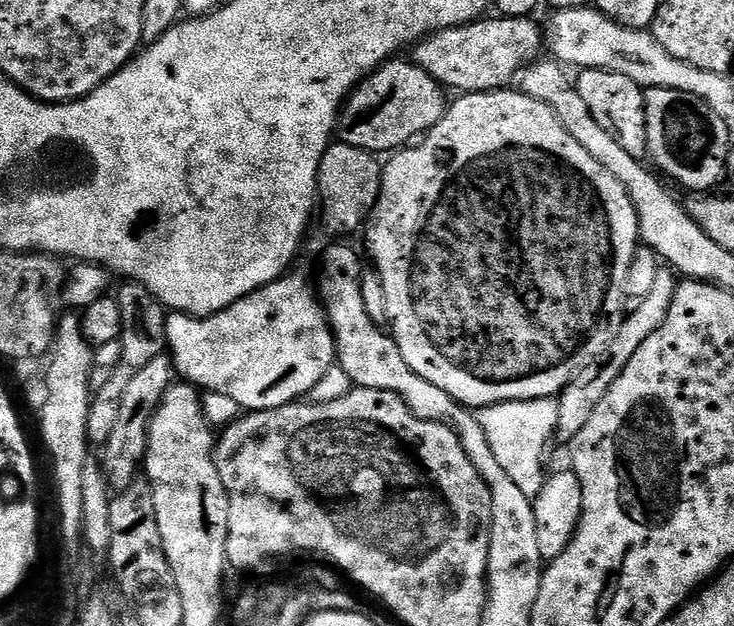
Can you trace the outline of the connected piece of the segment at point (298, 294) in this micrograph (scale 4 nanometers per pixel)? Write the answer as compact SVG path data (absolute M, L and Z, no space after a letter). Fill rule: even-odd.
M285 274L280 279L254 290L246 298L234 302L226 310L222 310L213 316L187 316L184 312L172 312L166 322L166 338L168 339L166 348L172 358L172 367L178 373L181 381L187 382L204 392L217 392L218 394L230 394L234 402L242 410L248 412L261 412L262 410L274 410L278 406L295 404L301 398L307 397L314 386L322 379L322 374L330 370L336 364L336 340L332 337L332 327L328 324L328 316L324 313L324 305L320 302L317 289L304 276L291 276Z

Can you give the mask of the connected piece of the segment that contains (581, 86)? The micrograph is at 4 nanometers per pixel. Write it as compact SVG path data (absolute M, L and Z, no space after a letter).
M583 69L575 77L578 94L586 101L590 114L598 121L598 126L616 139L631 156L640 158L648 151L648 135L646 134L646 102L645 89L641 88L634 78L626 78L626 74L614 74L610 70Z

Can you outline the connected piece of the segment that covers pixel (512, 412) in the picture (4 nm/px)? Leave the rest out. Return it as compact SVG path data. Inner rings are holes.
M542 398L541 400L515 400L514 402L502 402L491 404L476 412L478 423L490 442L490 450L494 450L494 458L506 470L511 480L522 489L522 494L535 497L542 490L546 479L544 472L544 455L548 452L548 443L553 443L556 431L558 430L558 406L559 399Z

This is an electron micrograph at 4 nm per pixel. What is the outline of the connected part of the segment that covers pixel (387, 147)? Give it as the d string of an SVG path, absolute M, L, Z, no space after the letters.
M393 58L364 77L344 101L336 121L339 143L358 146L373 154L392 154L404 147L406 138L428 133L446 111L445 89L414 62Z

